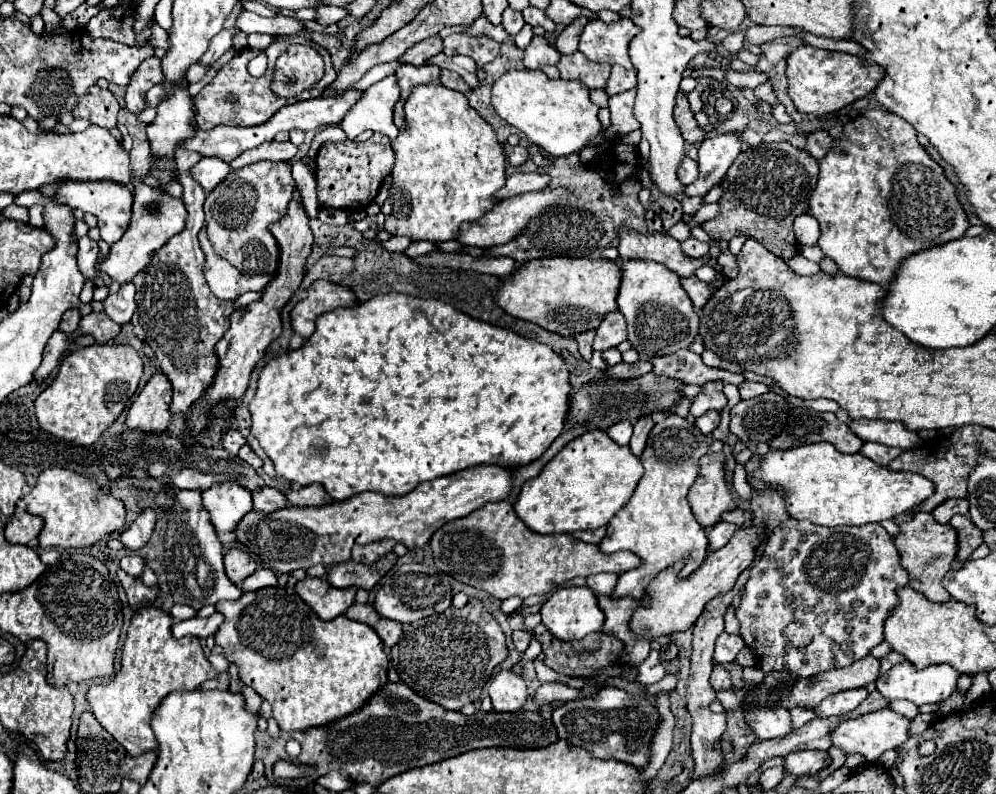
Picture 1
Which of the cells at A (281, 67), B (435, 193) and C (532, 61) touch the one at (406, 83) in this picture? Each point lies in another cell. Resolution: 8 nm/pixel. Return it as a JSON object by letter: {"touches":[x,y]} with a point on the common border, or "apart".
{"A":"apart","B":{"touches":[420,84]},"C":"apart"}

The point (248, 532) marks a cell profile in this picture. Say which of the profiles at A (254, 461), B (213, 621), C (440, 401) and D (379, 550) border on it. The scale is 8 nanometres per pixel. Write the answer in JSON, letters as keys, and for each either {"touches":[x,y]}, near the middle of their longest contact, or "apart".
{"A":"apart","B":"apart","C":{"touches":[423,481]},"D":{"touches":[369,543]}}

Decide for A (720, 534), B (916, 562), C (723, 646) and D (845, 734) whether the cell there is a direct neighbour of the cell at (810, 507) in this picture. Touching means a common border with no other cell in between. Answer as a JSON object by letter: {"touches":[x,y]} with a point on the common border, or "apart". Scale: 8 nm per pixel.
{"A":"apart","B":{"touches":[902,514]},"C":"apart","D":"apart"}

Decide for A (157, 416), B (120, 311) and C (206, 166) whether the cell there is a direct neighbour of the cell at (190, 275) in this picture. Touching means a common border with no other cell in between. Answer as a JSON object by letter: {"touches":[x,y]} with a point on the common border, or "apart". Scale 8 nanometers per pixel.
{"A":{"touches":[170,387]},"B":{"touches":[135,301]},"C":{"touches":[193,178]}}

